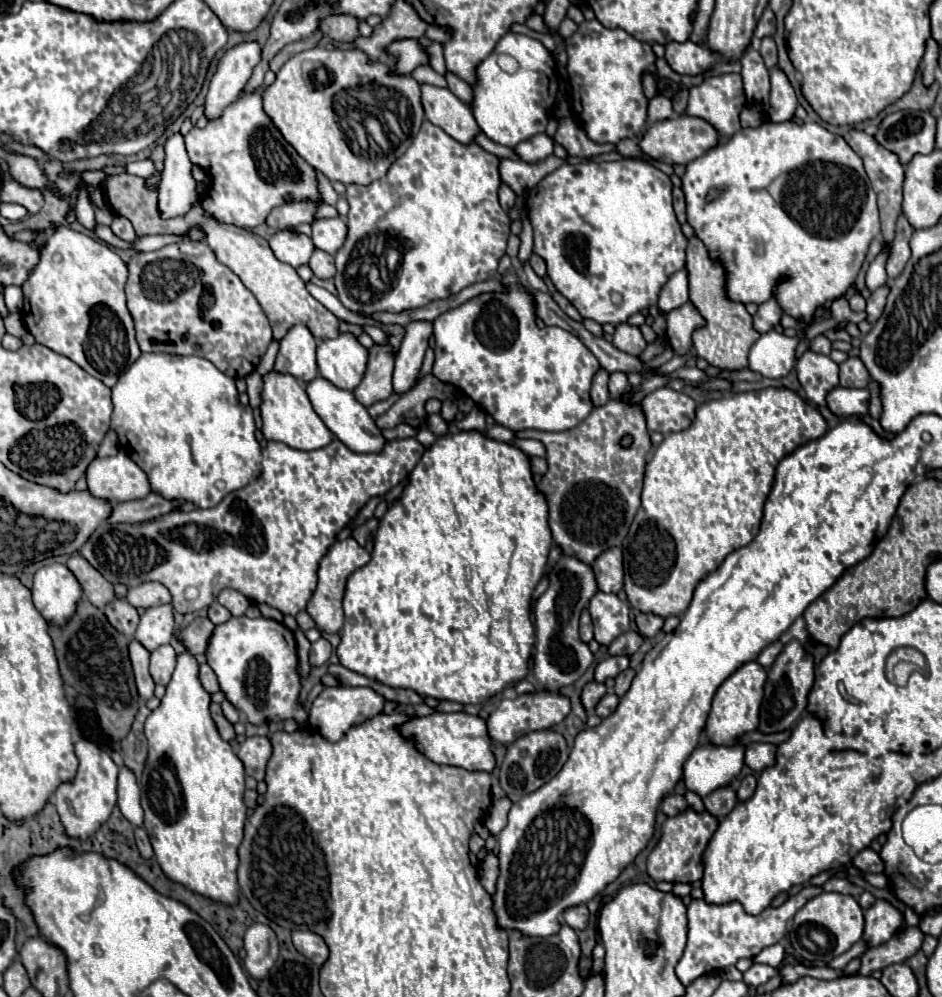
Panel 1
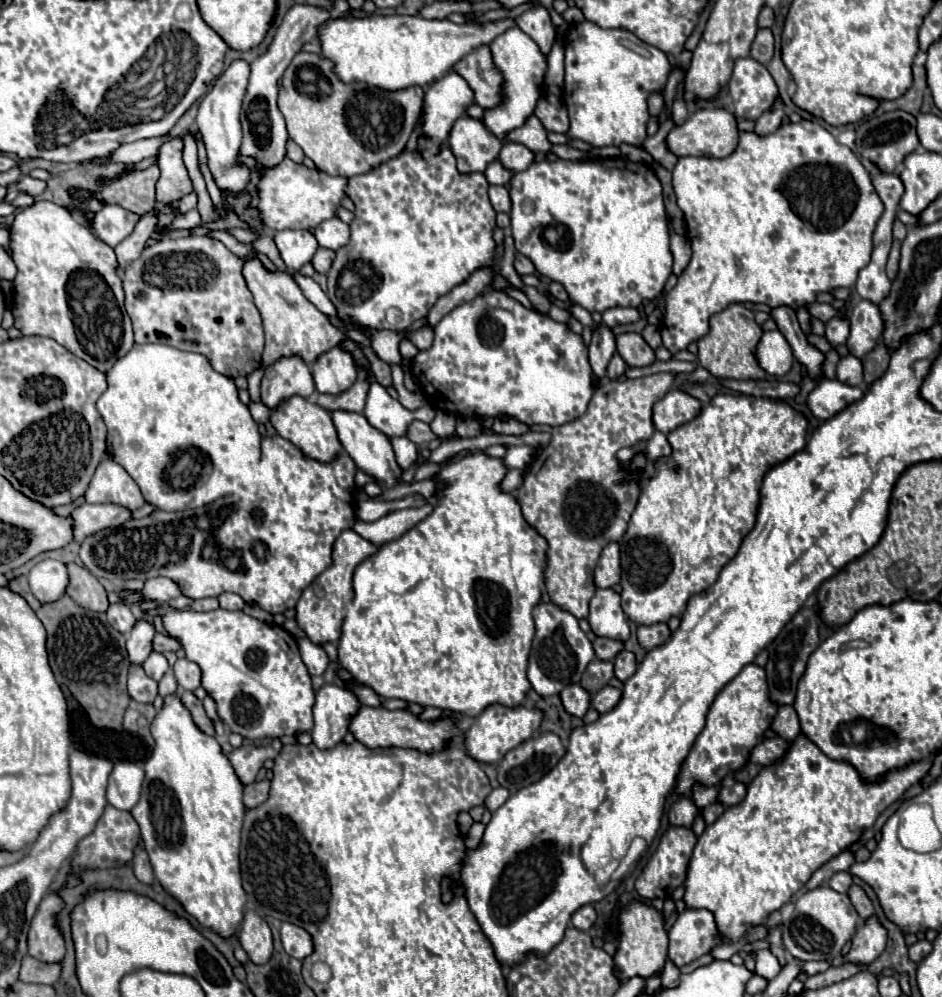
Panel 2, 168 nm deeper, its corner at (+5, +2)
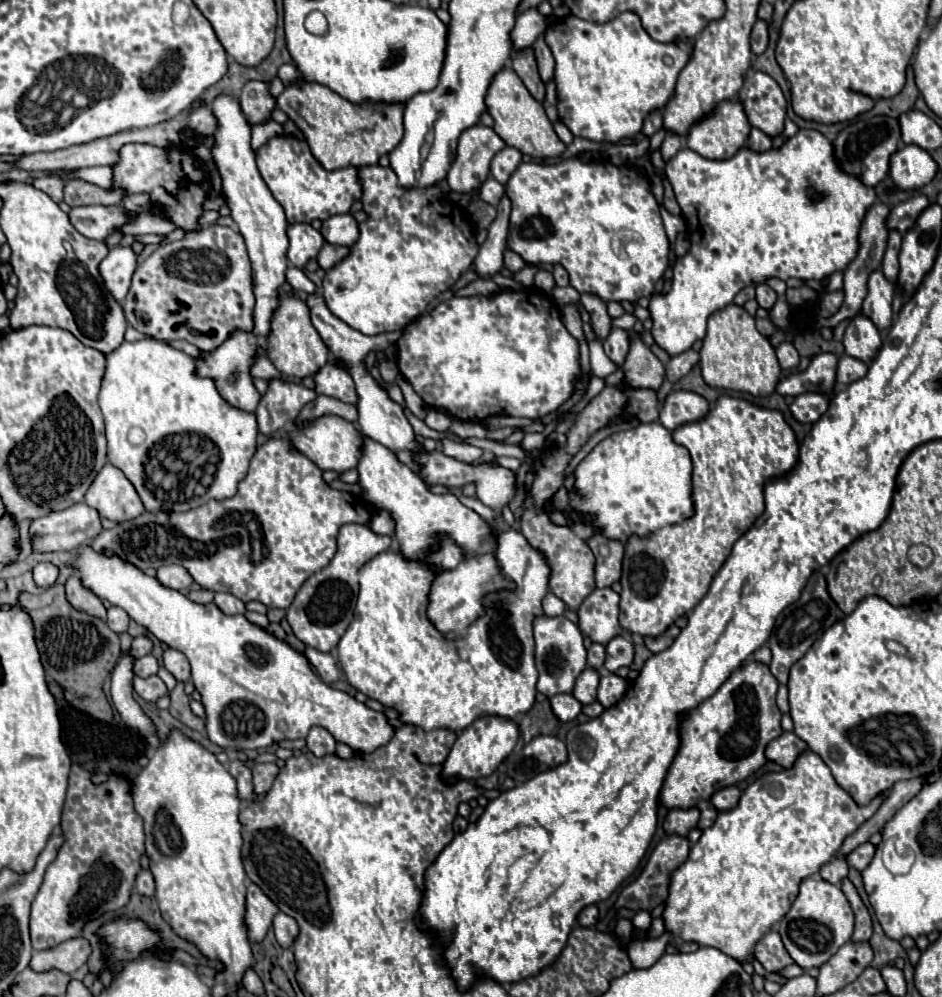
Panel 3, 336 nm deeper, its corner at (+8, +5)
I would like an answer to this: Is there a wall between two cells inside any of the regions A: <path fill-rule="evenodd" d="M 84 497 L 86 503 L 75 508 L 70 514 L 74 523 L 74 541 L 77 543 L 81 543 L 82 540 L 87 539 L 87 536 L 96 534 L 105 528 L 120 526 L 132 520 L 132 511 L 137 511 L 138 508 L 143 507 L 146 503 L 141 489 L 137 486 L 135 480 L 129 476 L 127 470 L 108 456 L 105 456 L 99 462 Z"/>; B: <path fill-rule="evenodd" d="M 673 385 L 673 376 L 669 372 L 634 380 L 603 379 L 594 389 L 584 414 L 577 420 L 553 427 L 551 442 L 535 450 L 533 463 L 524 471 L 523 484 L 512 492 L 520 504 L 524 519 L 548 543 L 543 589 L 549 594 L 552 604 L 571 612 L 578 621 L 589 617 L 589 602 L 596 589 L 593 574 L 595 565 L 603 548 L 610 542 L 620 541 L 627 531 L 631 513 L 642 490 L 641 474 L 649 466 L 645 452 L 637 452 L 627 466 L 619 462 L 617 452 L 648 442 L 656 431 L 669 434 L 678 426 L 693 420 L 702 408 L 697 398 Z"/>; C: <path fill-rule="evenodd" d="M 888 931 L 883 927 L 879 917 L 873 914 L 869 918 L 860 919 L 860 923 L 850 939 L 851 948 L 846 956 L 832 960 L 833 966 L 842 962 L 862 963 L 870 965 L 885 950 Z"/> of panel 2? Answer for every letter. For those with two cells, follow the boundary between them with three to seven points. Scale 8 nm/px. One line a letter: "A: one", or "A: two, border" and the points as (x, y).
A: two, border (86, 503), (112, 502), (127, 507), (131, 511)
B: two, border (674, 387), (669, 389), (651, 408), (651, 419), (656, 430)
C: one

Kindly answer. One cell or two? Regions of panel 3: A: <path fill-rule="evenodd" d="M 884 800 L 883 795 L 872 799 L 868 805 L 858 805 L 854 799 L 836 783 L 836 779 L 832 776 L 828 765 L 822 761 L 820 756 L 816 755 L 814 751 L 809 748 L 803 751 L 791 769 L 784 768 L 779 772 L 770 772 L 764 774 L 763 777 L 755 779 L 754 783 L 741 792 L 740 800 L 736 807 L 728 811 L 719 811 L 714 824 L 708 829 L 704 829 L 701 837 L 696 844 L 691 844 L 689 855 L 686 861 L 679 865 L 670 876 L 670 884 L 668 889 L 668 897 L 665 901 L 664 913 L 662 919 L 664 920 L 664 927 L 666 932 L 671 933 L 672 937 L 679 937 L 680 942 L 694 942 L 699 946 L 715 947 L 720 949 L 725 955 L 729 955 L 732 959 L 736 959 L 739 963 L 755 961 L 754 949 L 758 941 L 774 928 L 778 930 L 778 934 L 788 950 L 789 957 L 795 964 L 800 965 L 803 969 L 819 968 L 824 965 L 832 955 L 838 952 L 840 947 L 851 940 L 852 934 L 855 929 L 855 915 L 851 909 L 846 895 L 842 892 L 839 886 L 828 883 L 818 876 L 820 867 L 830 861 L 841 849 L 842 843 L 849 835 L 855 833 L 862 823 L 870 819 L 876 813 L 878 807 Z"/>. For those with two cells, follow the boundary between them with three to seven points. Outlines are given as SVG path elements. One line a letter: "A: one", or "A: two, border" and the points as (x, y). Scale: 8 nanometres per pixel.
A: two, border (816, 876), (810, 875), (799, 884), (796, 897), (791, 906), (775, 927)

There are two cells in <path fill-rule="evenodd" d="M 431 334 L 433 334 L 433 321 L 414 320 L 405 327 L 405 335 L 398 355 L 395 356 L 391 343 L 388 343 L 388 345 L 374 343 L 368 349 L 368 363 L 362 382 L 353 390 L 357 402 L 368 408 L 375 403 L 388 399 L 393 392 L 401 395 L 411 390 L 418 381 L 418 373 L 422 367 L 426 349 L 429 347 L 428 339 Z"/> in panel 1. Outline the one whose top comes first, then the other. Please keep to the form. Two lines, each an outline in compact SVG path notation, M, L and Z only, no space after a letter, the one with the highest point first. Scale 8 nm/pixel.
M414 320L406 325L400 351L395 356L393 392L404 394L417 383L431 334L433 321Z
M391 343L368 349L368 363L362 382L353 390L354 398L368 408L393 394L395 354Z

